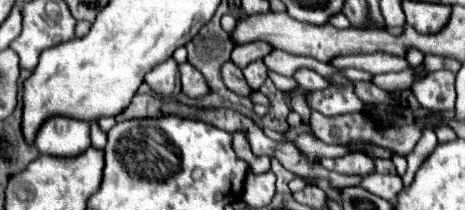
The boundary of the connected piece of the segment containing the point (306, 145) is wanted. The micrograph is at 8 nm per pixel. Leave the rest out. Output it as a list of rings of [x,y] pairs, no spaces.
[[[300,134],[294,142],[310,160],[320,160],[322,156],[344,156],[352,152],[352,149],[346,145],[328,145],[320,142],[314,136]]]

